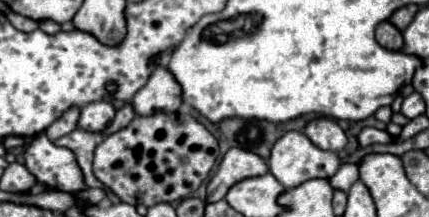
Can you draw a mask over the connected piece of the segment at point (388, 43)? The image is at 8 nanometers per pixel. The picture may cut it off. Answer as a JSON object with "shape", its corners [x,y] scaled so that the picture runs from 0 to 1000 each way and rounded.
{"shape":[[[893,97],[883,124],[879,124],[879,189],[883,207],[893,207],[897,226],[911,226],[911,235],[935,235],[939,226],[939,161],[925,124],[916,124],[907,97]]]}

